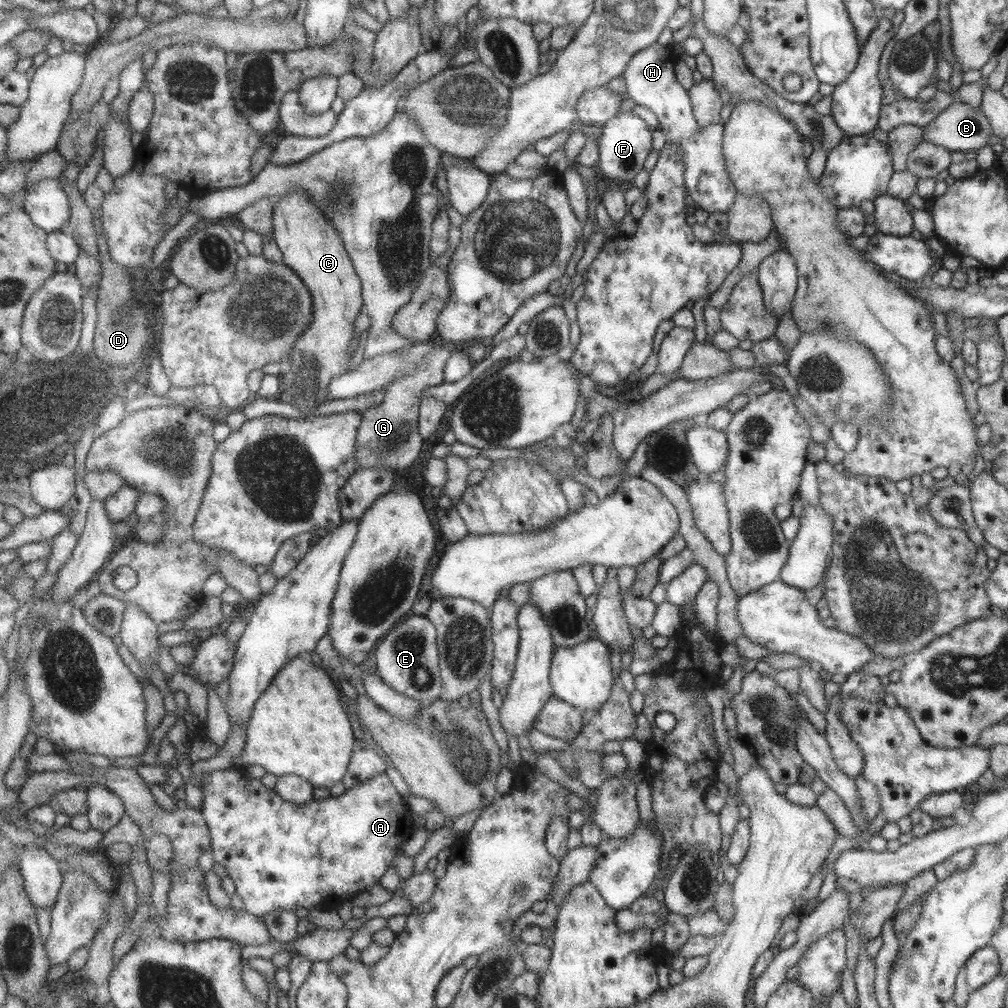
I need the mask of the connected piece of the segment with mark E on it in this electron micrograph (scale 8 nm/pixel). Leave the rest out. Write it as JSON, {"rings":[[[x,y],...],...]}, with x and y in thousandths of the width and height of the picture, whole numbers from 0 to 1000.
{"rings":[[[407,609],[394,619],[373,643],[374,668],[386,681],[403,691],[420,696],[421,700],[435,693],[438,677],[435,664],[433,623],[420,610]]]}

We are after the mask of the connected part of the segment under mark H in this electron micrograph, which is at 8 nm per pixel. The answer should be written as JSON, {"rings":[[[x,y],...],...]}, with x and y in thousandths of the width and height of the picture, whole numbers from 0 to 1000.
{"rings":[[[649,43],[631,52],[622,63],[617,76],[620,80],[620,97],[626,97],[632,104],[641,105],[650,113],[654,129],[661,136],[660,142],[675,145],[678,154],[678,177],[681,192],[691,200],[693,207],[703,210],[719,210],[730,193],[721,173],[716,154],[715,121],[701,125],[692,125],[683,91],[672,80],[669,74],[670,52],[666,47]]]}

